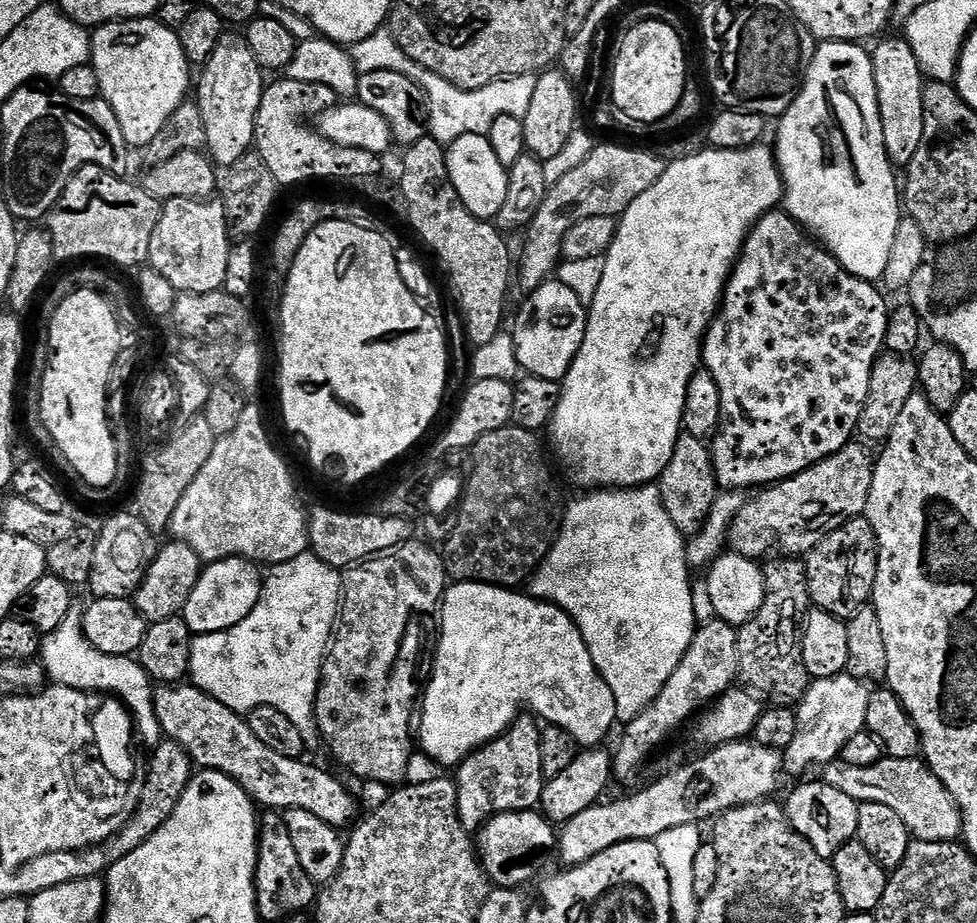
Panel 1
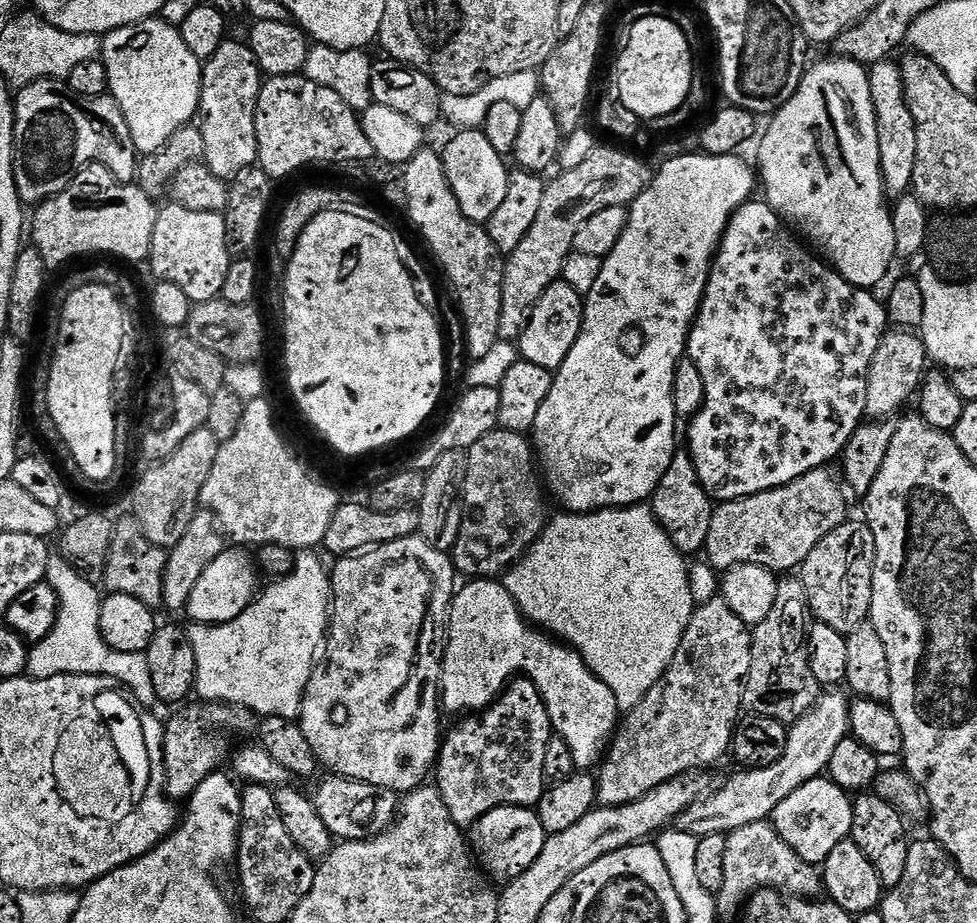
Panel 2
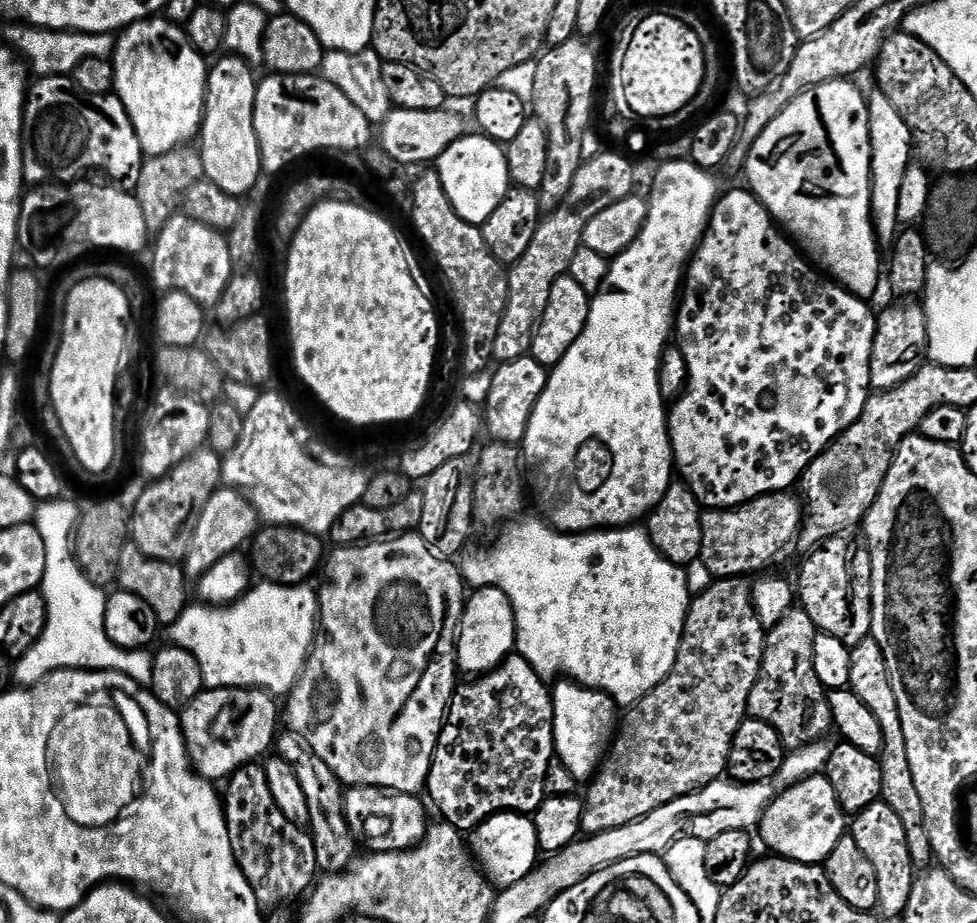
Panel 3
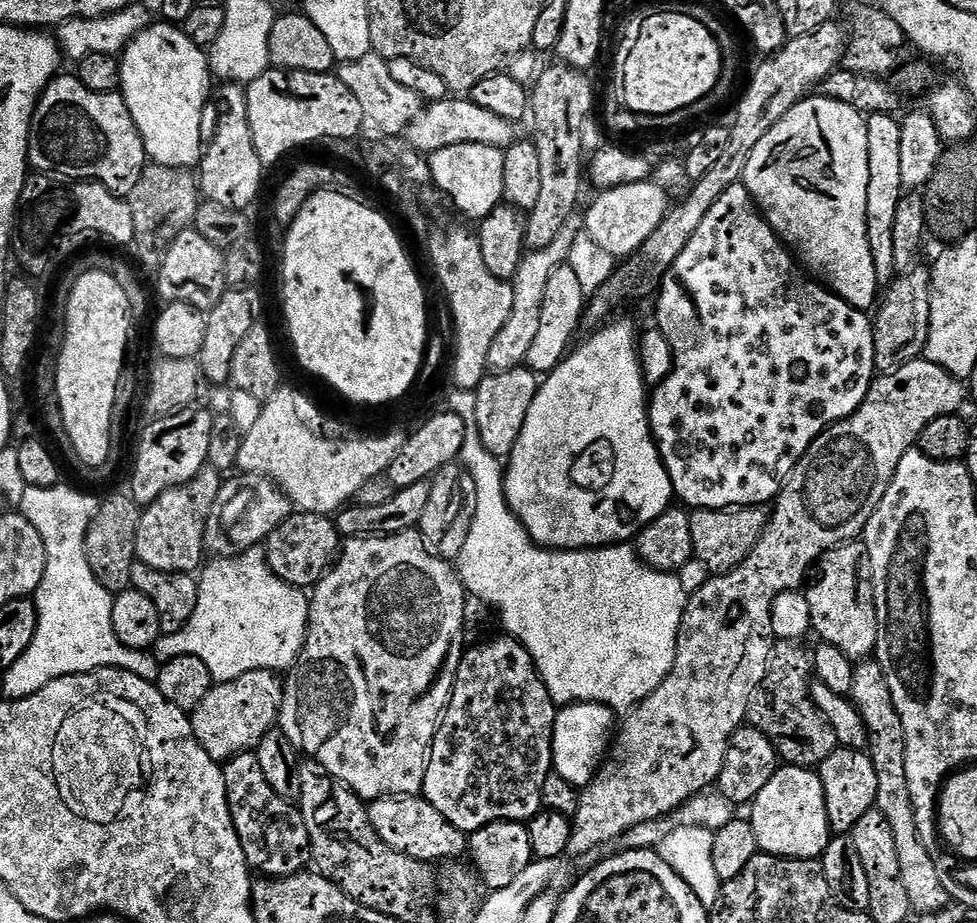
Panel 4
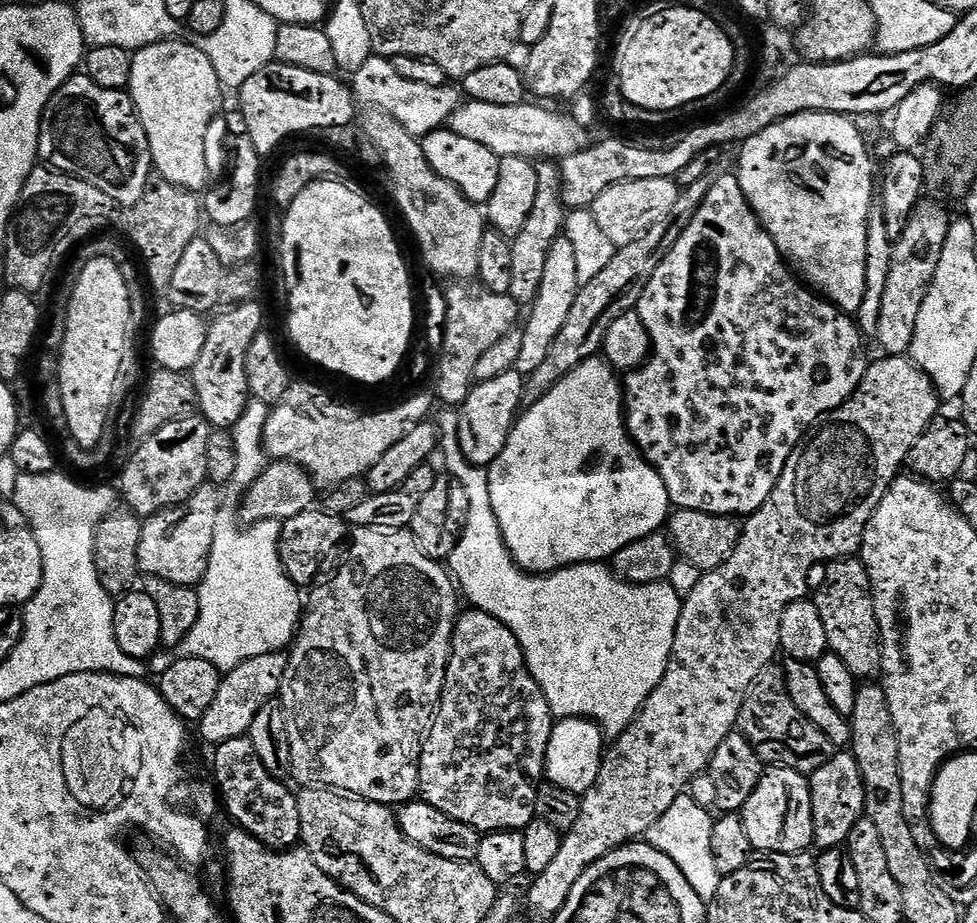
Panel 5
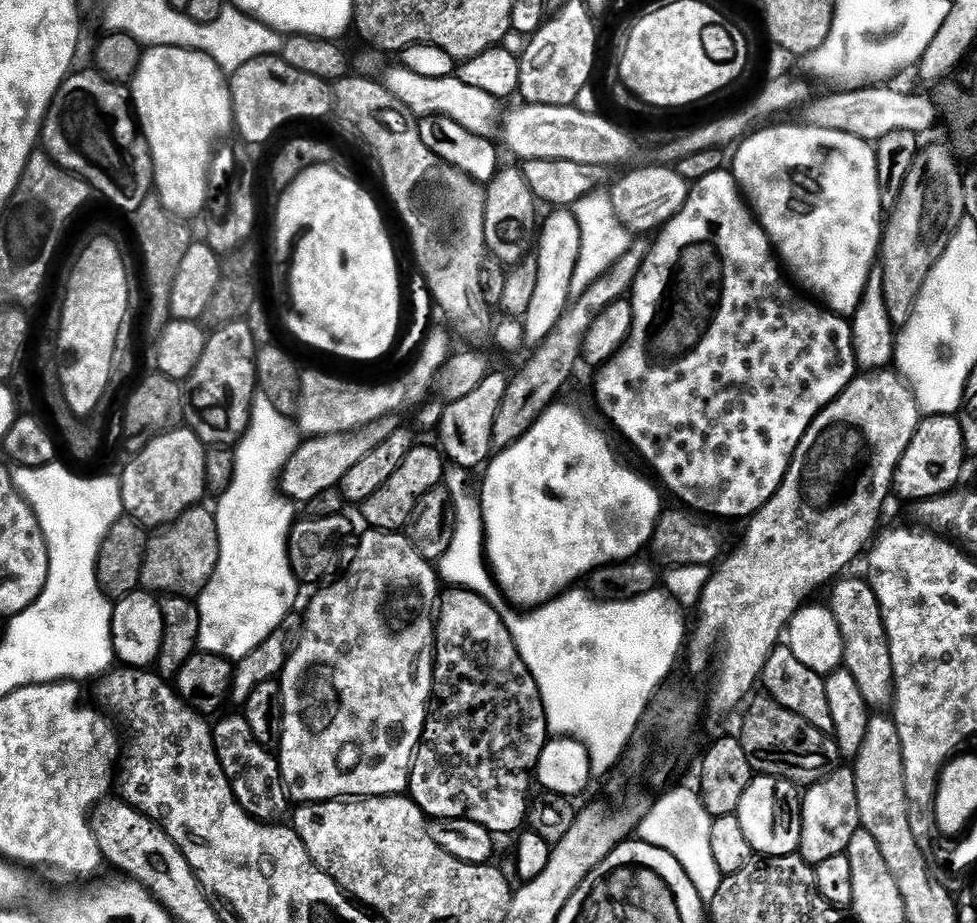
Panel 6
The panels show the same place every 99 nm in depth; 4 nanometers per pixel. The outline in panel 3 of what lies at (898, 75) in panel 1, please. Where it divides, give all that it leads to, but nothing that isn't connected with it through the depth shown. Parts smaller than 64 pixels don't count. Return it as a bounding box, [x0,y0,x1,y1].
[867,91,914,249]

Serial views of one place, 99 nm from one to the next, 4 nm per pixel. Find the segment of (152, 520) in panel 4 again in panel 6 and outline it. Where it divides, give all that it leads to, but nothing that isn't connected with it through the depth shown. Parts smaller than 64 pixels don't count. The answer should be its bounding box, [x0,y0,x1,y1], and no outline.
[141,507,220,597]

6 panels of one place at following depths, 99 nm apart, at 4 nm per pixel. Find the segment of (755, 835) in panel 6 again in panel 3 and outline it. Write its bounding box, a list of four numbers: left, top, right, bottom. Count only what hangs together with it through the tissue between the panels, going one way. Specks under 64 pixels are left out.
[758,774,846,865]

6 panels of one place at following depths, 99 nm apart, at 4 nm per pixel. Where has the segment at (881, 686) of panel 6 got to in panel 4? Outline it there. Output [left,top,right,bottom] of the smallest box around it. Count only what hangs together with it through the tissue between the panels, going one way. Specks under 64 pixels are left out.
[806,542,878,662]

